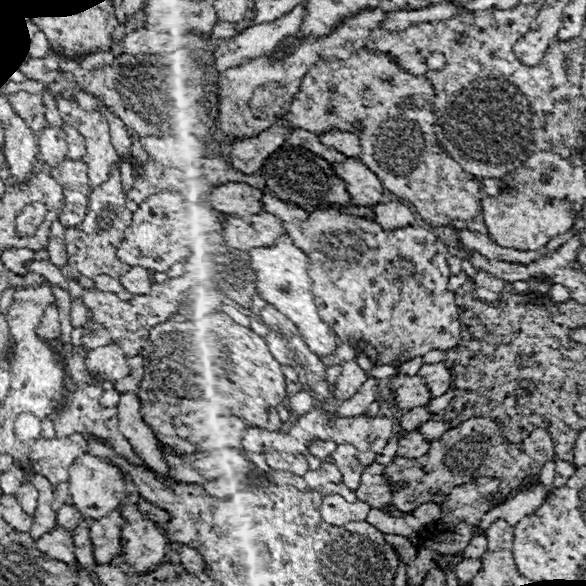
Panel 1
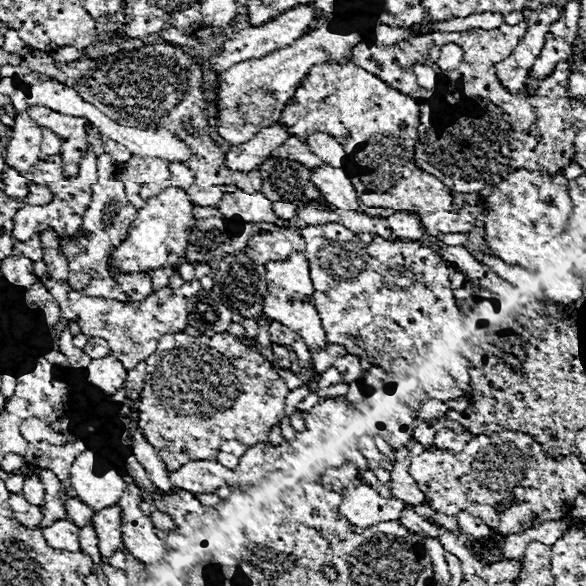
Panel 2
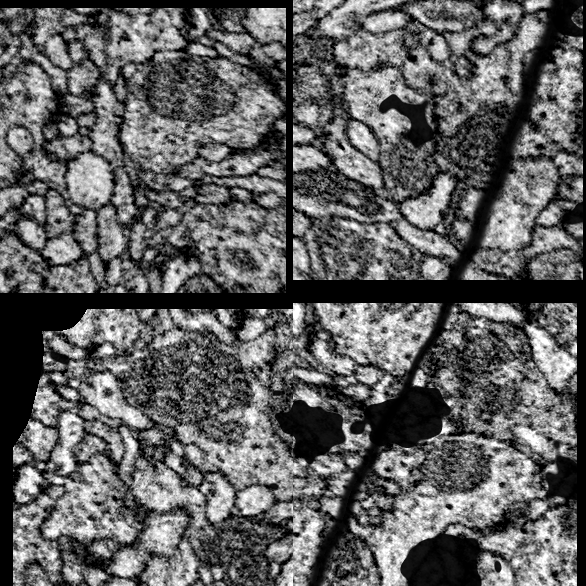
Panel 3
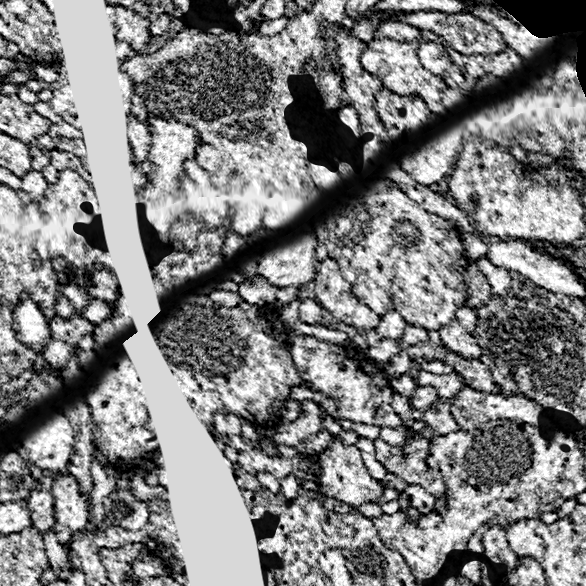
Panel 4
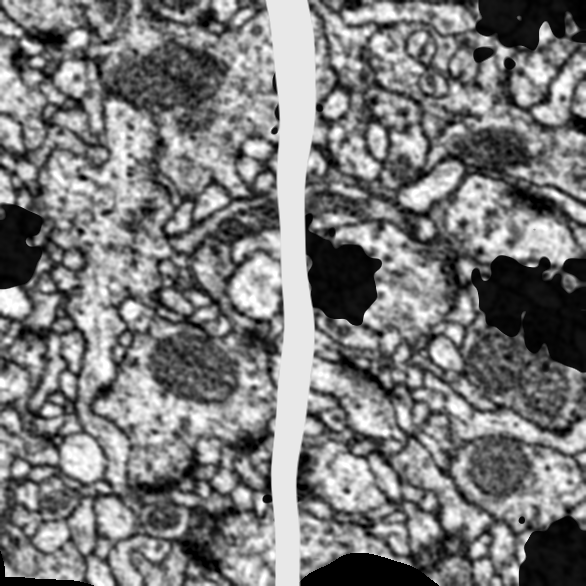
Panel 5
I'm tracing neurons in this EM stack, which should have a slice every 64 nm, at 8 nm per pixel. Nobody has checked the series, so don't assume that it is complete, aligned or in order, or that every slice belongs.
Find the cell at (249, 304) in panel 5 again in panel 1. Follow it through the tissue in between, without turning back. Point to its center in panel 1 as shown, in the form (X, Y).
(284, 287)

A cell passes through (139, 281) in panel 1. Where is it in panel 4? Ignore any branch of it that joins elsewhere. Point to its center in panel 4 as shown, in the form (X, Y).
(97, 311)

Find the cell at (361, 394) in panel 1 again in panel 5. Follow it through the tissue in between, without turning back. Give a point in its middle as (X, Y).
(391, 340)

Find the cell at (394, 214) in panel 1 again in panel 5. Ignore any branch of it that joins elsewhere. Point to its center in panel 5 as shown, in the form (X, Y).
(418, 198)

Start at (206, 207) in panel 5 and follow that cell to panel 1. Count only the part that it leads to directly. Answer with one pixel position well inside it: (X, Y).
(232, 198)

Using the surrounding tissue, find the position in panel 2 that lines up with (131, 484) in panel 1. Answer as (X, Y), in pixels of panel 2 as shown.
(131, 485)

